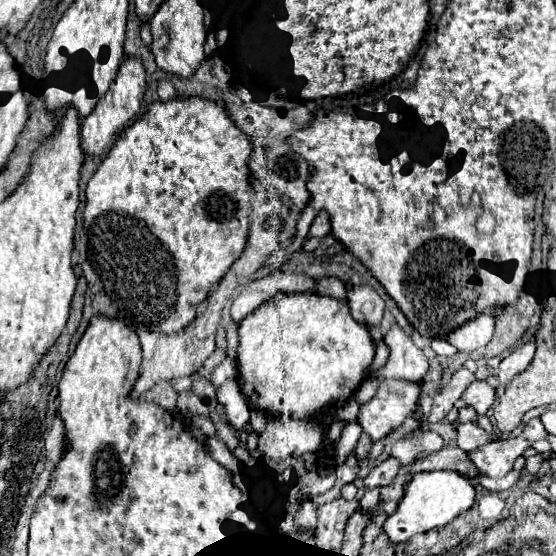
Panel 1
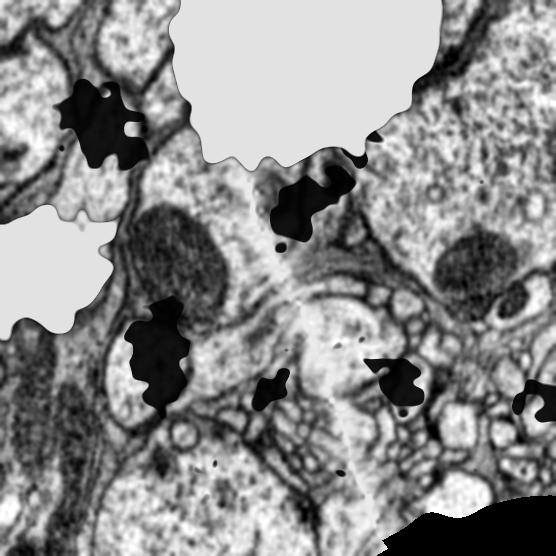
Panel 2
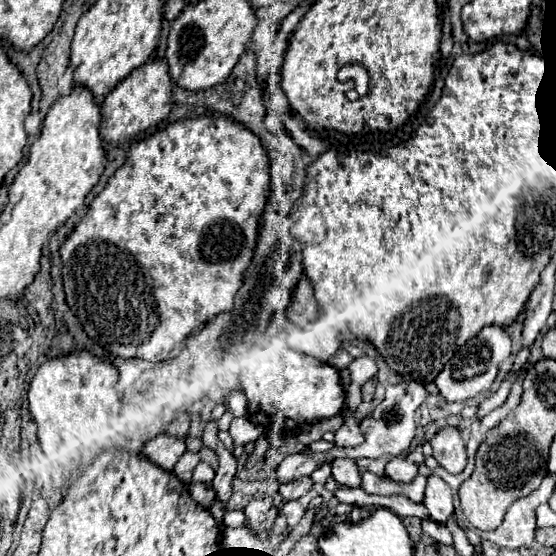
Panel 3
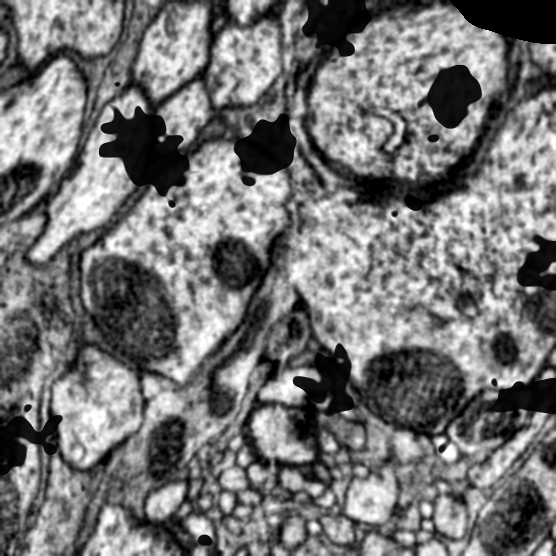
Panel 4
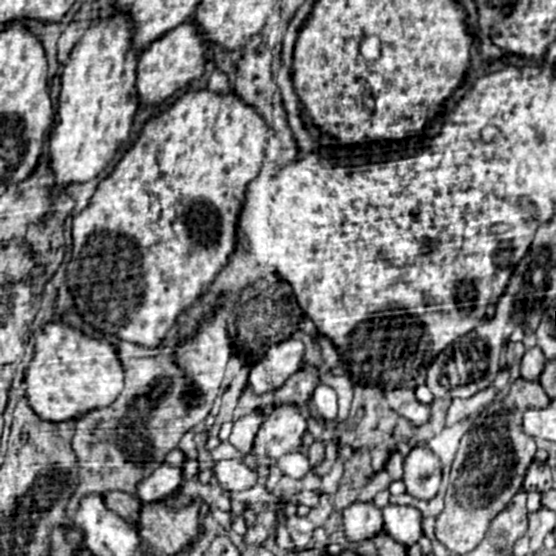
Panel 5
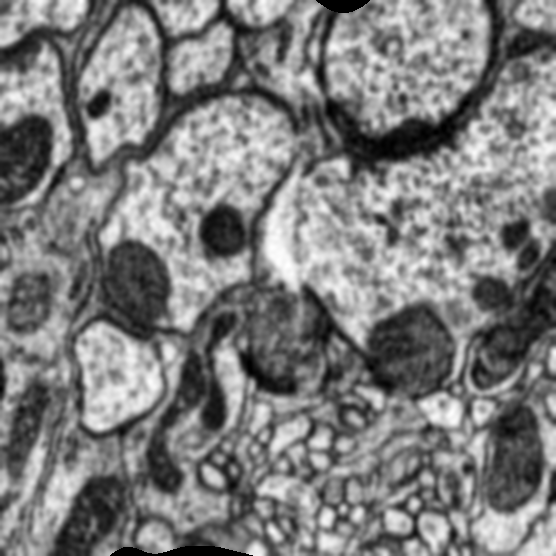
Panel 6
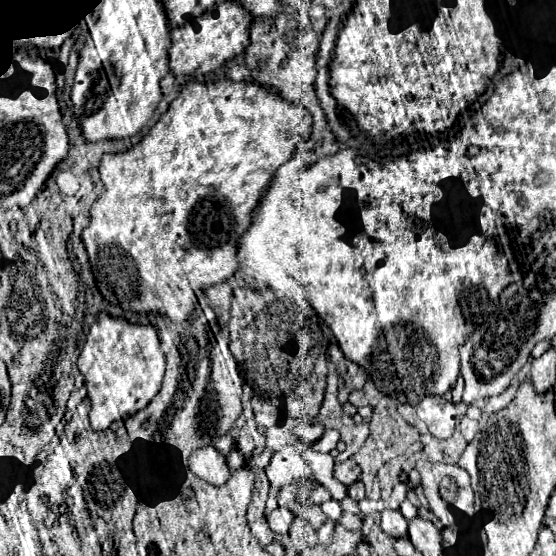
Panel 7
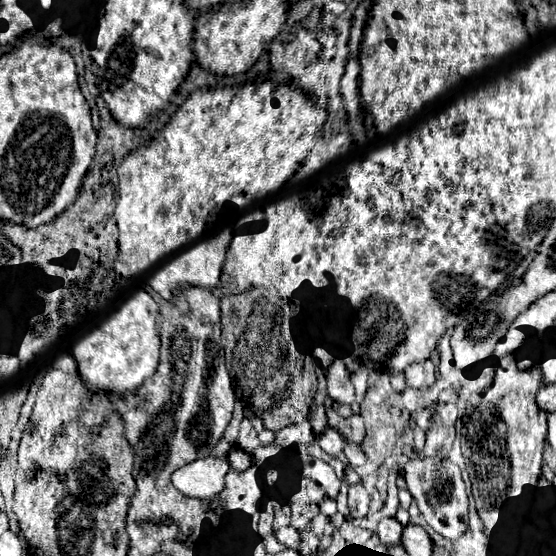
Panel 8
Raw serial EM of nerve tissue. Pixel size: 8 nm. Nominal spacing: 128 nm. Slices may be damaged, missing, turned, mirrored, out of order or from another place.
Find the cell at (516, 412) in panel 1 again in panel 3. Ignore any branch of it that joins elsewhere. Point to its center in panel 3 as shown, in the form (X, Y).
(514, 460)

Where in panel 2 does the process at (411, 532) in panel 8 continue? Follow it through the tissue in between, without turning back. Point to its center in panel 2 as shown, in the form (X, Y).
(503, 433)

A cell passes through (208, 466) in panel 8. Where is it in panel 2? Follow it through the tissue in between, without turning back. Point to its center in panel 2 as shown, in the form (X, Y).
(237, 420)

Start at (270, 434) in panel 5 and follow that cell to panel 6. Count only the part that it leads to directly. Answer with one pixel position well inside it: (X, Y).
(322, 440)

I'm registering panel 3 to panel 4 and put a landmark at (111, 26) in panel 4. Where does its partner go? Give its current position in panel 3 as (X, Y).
(55, 4)

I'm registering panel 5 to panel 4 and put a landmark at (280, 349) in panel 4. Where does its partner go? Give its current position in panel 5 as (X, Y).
(268, 319)

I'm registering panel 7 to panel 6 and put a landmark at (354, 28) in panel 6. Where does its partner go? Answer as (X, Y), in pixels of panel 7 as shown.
(359, 43)

